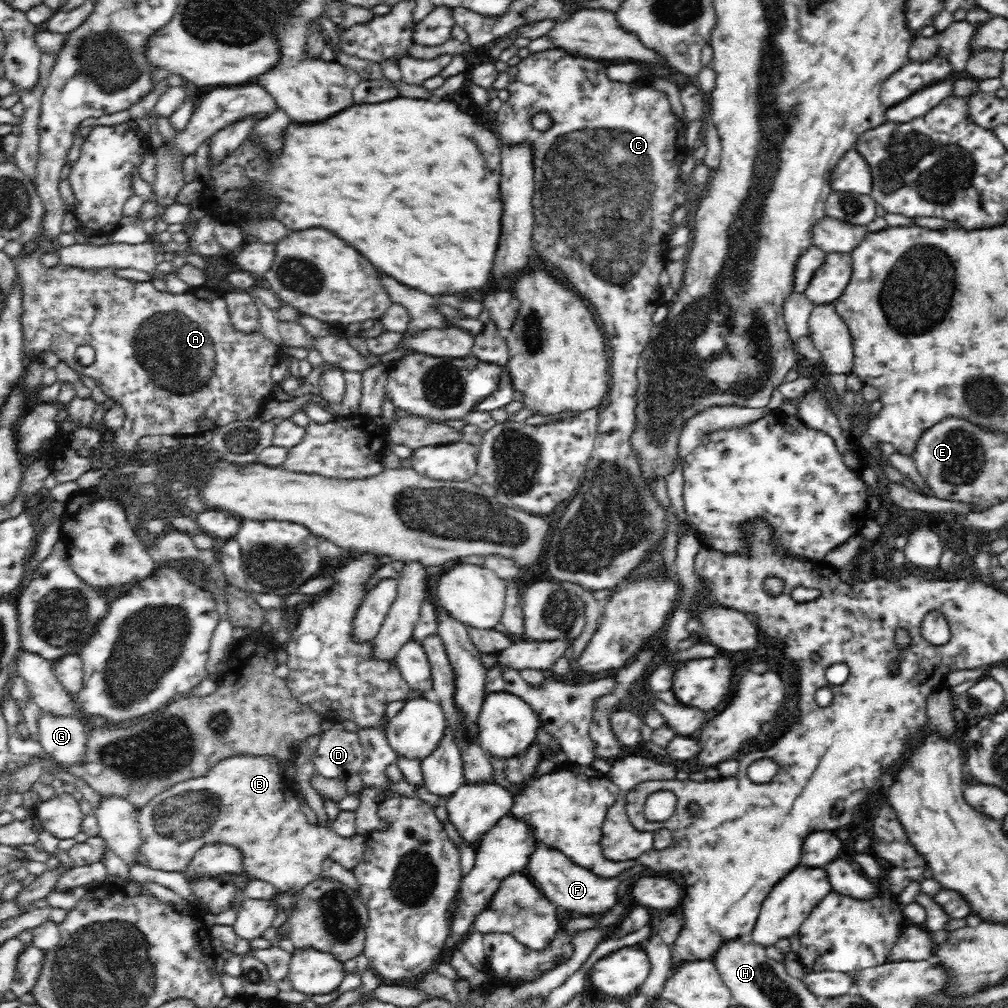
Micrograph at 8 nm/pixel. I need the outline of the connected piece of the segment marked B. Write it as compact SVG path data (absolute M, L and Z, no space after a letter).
M237 753L216 763L204 776L173 784L153 796L152 800L139 809L138 826L140 829L140 853L149 866L156 870L182 872L196 851L210 844L228 844L240 851L242 872L251 879L273 884L280 894L294 895L316 880L320 866L326 856L332 857L345 869L353 870L364 858L367 836L356 834L345 838L332 827L308 823L304 811L294 793L293 781L284 778L281 762L275 756L262 754Z

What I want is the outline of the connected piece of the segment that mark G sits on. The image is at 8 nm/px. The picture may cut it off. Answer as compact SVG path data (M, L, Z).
M43 712L38 720L38 741L41 748L53 760L80 764L84 758L88 730L80 721L80 717L56 716L51 712Z

